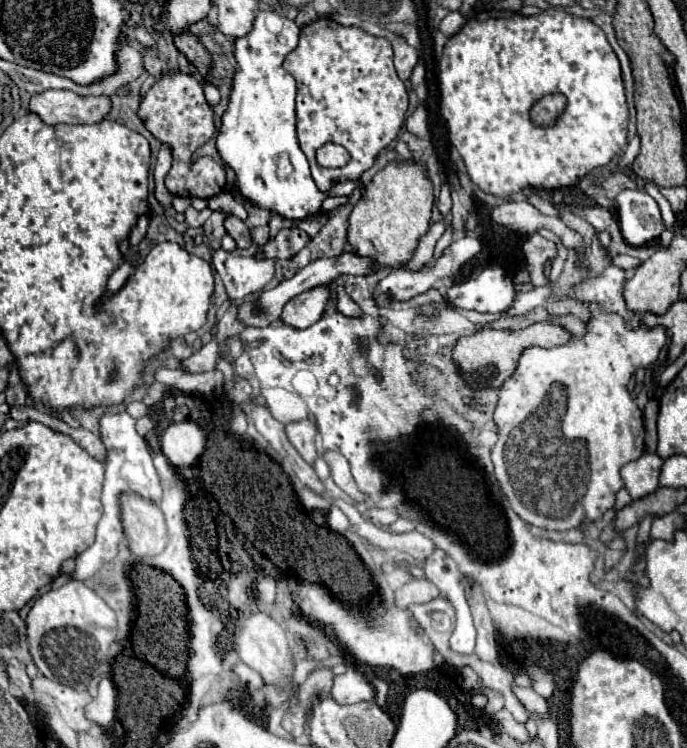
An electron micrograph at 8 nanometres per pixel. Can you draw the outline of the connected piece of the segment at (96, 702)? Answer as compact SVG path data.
M104 677L98 685L98 695L92 699L92 703L86 707L86 713L92 721L108 725L116 717L116 685L112 679Z

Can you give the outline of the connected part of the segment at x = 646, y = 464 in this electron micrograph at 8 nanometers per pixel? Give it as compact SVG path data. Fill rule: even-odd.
M644 453L622 469L622 479L632 499L642 499L658 489L658 477L664 461L656 453Z

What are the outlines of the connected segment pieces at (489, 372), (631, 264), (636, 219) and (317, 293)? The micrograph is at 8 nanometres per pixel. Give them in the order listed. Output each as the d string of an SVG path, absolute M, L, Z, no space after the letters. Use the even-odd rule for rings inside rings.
M548 321L534 323L534 325L528 325L526 329L516 329L516 331L480 329L456 341L456 345L452 347L452 361L462 371L462 377L470 389L494 389L494 387L502 387L504 381L508 381L508 377L516 369L516 361L520 359L520 353L526 347L532 347L532 345L552 347L552 345L560 345L560 341L568 341L568 337L570 335L562 327L552 325Z
M622 255L622 257L614 257L612 263L614 263L614 265L620 265L620 267L626 269L626 271L634 271L634 269L640 265L640 259L630 257L630 255Z
M644 189L622 191L616 197L616 211L622 237L630 247L640 247L664 231L660 207Z
M322 285L320 289L304 291L284 305L280 319L294 329L306 329L324 315L328 297L330 297L330 291L326 285Z

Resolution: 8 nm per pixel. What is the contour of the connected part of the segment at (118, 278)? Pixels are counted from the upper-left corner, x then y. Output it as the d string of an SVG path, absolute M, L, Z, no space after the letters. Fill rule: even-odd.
M122 265L110 279L110 291L116 291L132 273L134 273L134 265Z

